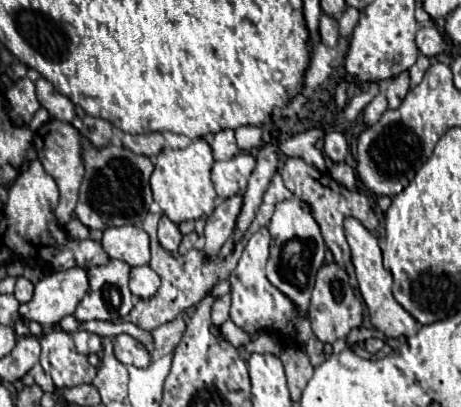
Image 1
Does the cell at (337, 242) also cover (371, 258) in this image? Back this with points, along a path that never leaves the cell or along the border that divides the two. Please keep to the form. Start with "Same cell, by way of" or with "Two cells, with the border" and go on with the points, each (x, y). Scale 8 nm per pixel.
Two cells, with the border (359, 283), (357, 281), (357, 275), (355, 275), (355, 267), (352, 261), (351, 248), (349, 242), (347, 241), (344, 226), (345, 219), (351, 218)

